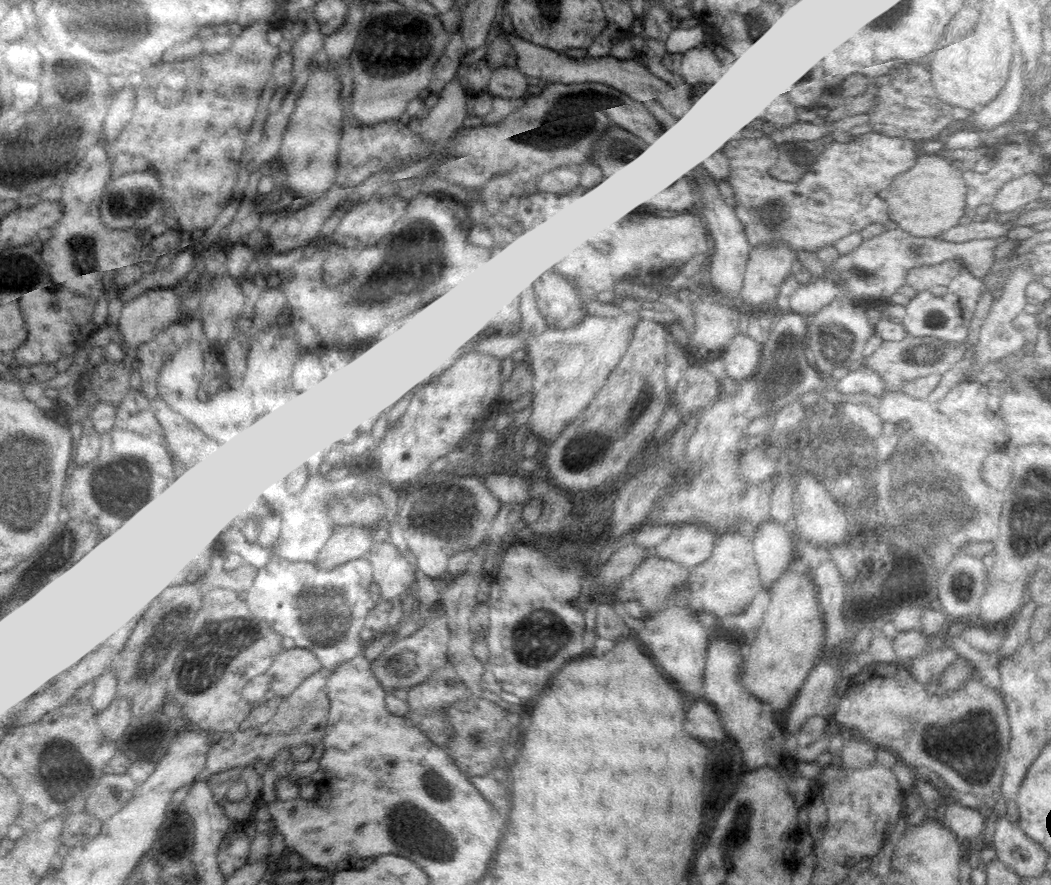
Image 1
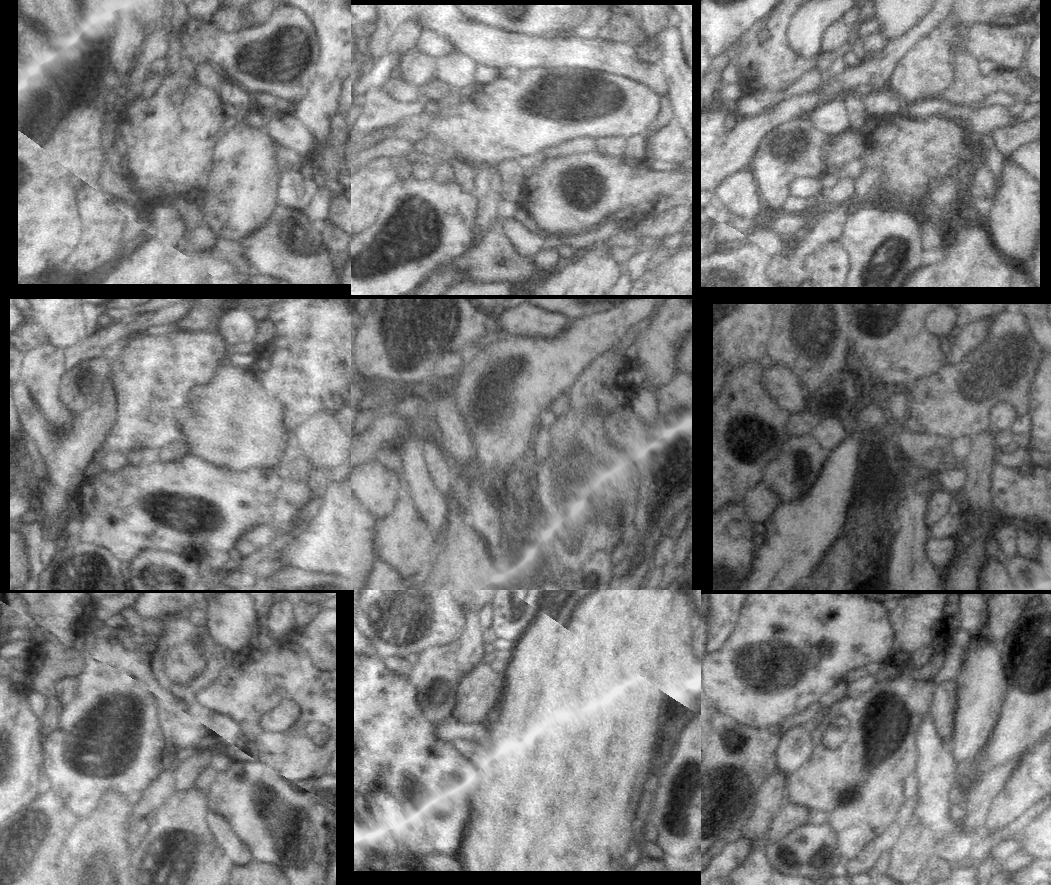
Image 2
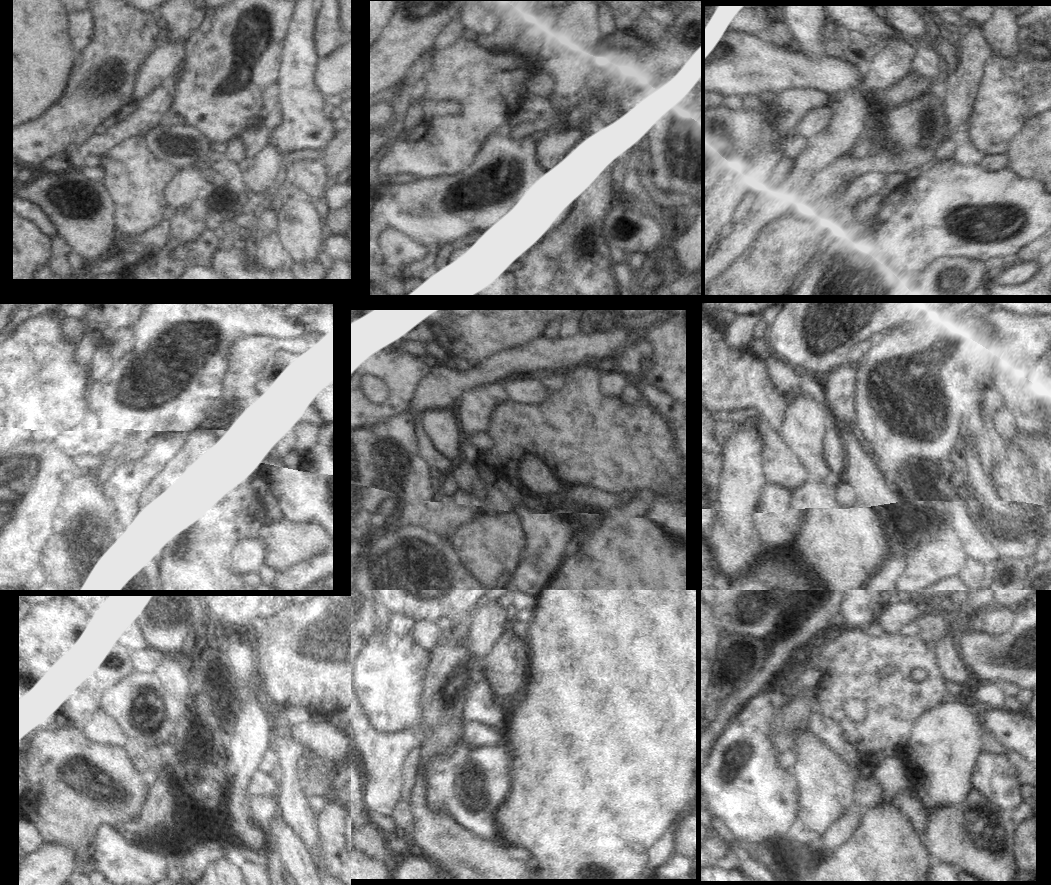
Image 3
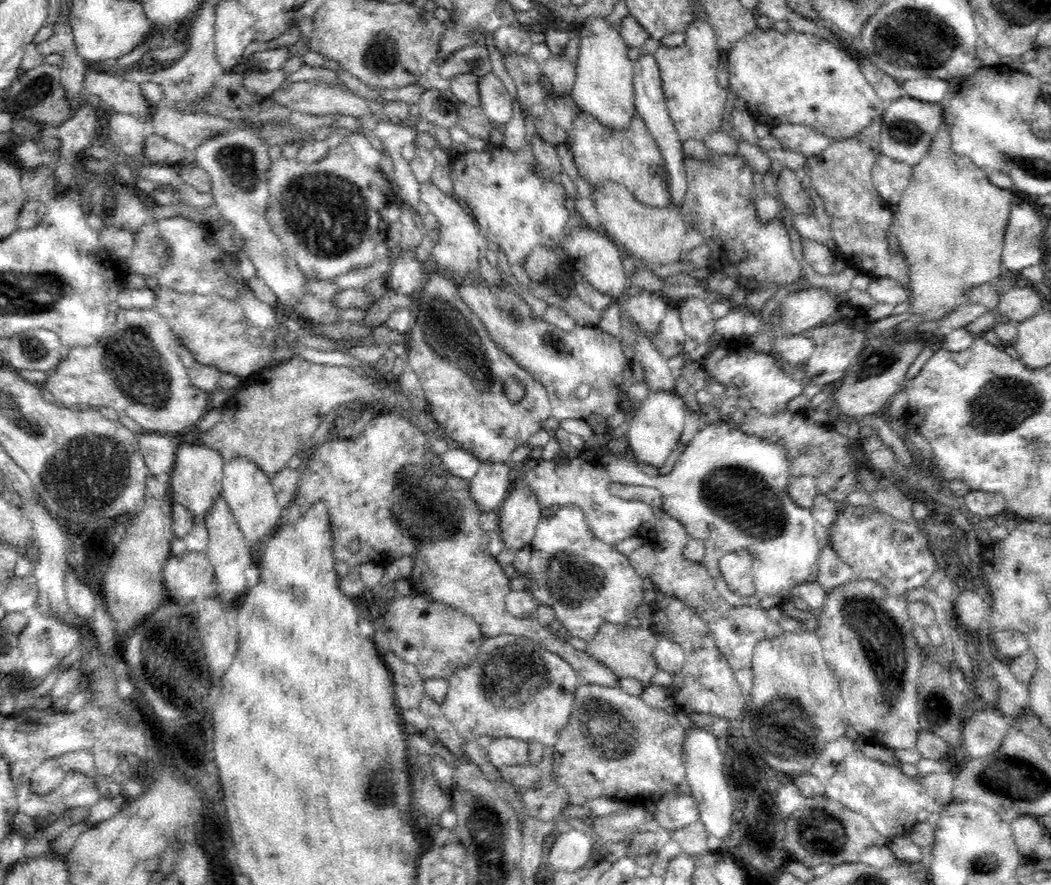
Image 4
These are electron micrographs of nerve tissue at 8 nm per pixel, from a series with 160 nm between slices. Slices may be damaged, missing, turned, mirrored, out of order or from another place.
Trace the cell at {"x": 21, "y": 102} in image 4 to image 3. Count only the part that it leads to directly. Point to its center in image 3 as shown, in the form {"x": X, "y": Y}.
{"x": 1000, "y": 31}

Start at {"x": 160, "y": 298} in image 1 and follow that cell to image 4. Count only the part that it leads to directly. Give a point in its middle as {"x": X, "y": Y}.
{"x": 696, "y": 316}

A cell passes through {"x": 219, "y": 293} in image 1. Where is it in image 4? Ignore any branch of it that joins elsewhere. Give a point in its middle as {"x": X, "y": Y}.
{"x": 654, "y": 431}

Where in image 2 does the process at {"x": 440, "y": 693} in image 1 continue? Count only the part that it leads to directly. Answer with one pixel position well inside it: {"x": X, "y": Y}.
{"x": 434, "y": 677}

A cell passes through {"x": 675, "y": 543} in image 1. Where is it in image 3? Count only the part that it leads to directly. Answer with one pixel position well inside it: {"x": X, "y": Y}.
{"x": 780, "y": 465}

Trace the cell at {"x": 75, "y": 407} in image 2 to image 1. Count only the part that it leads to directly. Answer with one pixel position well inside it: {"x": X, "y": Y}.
{"x": 795, "y": 156}

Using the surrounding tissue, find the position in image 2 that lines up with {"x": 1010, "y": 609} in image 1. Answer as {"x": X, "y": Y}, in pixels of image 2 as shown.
{"x": 641, "y": 581}

